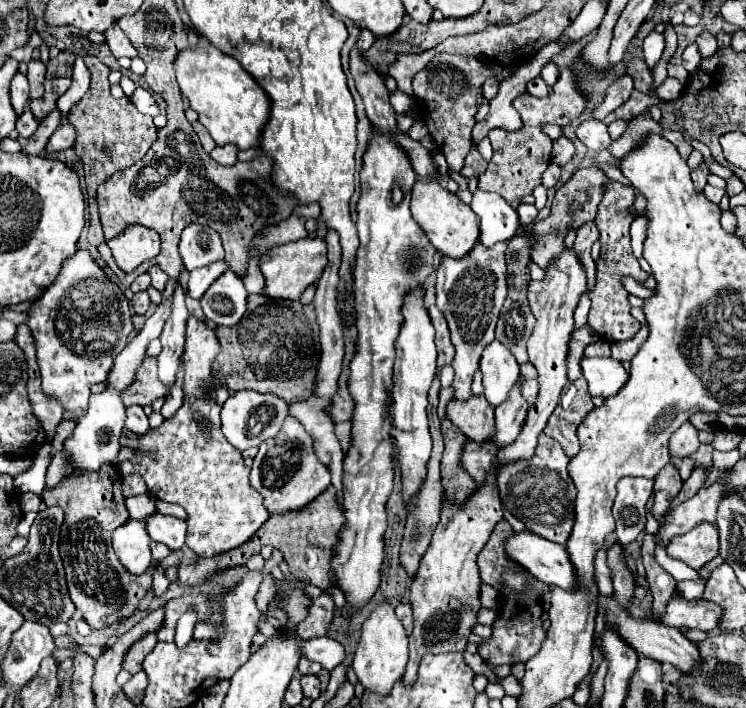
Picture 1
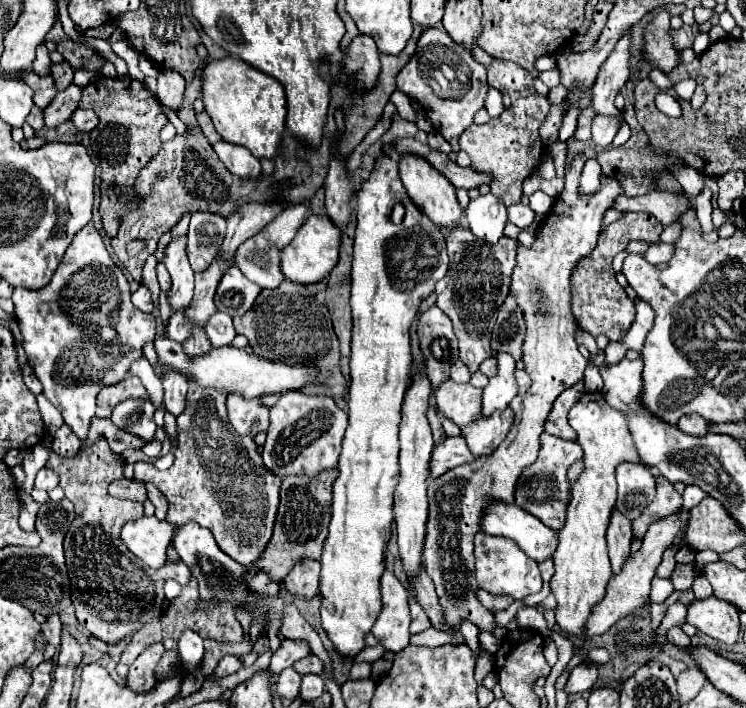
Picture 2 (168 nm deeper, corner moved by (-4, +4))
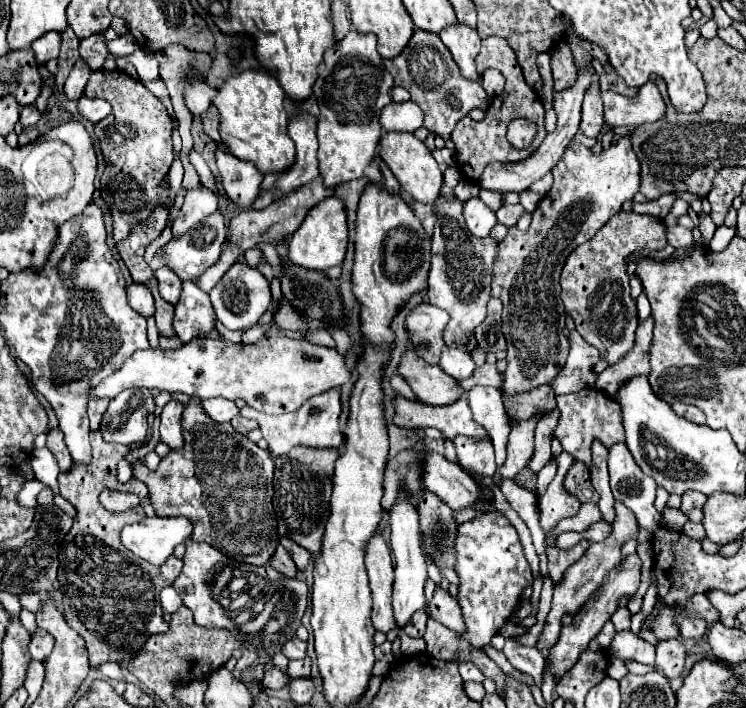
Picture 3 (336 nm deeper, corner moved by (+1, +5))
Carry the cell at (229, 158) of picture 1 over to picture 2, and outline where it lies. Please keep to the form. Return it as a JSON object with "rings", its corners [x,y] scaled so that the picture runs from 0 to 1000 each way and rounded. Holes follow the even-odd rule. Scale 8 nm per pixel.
{"rings":[[[296,198],[296,201],[286,203],[286,212],[291,215],[291,220],[296,223],[296,229],[302,232],[302,237],[310,246],[315,246],[320,251],[345,251],[350,246],[347,226],[331,209]]]}

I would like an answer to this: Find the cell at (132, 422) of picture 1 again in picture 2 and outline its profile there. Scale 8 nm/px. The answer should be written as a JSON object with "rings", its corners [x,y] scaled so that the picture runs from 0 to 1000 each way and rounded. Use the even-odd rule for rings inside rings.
{"rings":[[[168,565],[157,571],[157,579],[151,579],[149,596],[162,607],[186,616],[189,621],[202,624],[210,607],[205,582],[208,573],[202,571],[202,565]]]}

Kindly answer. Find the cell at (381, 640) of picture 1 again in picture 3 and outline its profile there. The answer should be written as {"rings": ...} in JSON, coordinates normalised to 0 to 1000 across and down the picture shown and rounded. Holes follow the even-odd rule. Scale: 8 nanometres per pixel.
{"rings":[[[501,756],[491,773],[491,804],[496,815],[499,832],[499,883],[504,891],[523,894],[531,886],[531,874],[525,874],[525,818],[528,818],[528,798],[523,773],[509,756]]]}

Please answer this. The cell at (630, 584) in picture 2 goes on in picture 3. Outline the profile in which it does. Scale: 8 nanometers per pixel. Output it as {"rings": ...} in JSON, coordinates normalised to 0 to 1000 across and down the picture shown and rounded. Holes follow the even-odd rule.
{"rings":[[[845,781],[831,798],[826,798],[815,815],[810,818],[810,826],[804,829],[804,835],[788,846],[780,860],[769,869],[769,877],[761,886],[753,886],[751,891],[751,903],[745,905],[745,911],[737,919],[737,936],[740,936],[740,953],[753,956],[777,928],[777,922],[788,914],[788,908],[807,891],[810,880],[818,877],[818,871],[823,869],[823,863],[831,857],[831,846],[845,846],[858,826],[858,815],[861,815],[861,792],[853,781]]]}

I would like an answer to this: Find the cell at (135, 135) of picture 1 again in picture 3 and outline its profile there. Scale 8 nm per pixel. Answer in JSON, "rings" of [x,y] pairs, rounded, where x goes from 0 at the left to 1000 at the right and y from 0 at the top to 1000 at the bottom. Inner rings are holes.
{"rings":[[[126,100],[113,134],[150,145],[150,162],[126,177],[126,199],[134,202],[142,230],[134,250],[134,275],[150,304],[150,335],[161,340],[209,292],[212,258],[231,233],[231,174],[220,145],[185,112],[180,114],[161,100]]]}

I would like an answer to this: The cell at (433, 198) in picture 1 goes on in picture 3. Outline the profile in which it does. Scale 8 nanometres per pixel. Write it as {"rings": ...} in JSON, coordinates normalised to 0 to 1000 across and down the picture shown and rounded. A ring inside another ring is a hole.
{"rings":[[[517,188],[509,196],[509,222],[517,227],[517,233],[534,253],[539,270],[544,270],[555,284],[571,290],[584,287],[584,281],[590,278],[590,264],[595,261],[595,244],[566,199],[560,199],[552,188]]]}

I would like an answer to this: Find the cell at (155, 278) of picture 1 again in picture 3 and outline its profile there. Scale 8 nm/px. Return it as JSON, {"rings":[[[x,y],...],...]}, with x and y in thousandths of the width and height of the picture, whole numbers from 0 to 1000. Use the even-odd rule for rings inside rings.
{"rings":[[[212,377],[206,383],[209,394],[212,394],[212,403],[214,403],[214,417],[225,425],[225,428],[236,428],[239,419],[241,419],[241,411],[244,411],[244,397],[241,391],[225,380],[225,377]]]}

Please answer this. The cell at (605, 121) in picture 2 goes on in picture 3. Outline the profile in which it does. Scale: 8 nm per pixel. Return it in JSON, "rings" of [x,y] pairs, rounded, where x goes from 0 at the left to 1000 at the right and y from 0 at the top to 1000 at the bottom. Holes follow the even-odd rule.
{"rings":[[[863,117],[853,137],[836,137],[823,129],[807,131],[810,143],[810,177],[828,179],[839,177],[845,182],[861,174],[877,174],[893,160],[893,148],[887,148],[887,137],[877,117]]]}

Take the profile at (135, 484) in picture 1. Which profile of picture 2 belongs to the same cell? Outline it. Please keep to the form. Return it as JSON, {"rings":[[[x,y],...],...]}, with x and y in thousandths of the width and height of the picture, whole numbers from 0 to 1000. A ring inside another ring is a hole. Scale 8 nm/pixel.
{"rings":[[[154,678],[146,684],[146,698],[154,701],[154,703],[162,703],[162,706],[181,706],[181,709],[194,709],[197,706],[197,695],[194,695],[194,686],[184,678]]]}

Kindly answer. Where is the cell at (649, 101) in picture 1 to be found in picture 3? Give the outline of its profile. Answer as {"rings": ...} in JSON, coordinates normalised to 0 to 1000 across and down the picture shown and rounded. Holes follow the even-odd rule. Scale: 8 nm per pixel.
{"rings":[[[737,242],[724,254],[713,258],[709,267],[728,278],[729,275],[732,275],[732,273],[735,273],[735,270],[737,270],[741,257],[743,257],[741,246]]]}

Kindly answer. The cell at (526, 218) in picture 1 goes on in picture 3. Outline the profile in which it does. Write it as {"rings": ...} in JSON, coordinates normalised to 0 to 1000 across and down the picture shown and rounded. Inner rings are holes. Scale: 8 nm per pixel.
{"rings":[[[694,287],[694,290],[673,290],[665,304],[668,304],[668,315],[676,315],[681,321],[689,321],[694,315],[694,309],[700,306],[702,301],[702,292]]]}

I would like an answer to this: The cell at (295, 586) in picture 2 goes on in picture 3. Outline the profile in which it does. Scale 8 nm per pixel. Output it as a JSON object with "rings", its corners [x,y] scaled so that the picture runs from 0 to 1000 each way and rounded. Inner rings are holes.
{"rings":[[[386,758],[375,761],[375,770],[378,770],[389,784],[391,784],[391,790],[394,790],[394,795],[397,795],[399,806],[408,806],[408,804],[413,801],[413,795],[416,795],[418,784],[416,784],[408,773],[399,773],[399,770],[397,770],[397,767],[391,767]]]}

